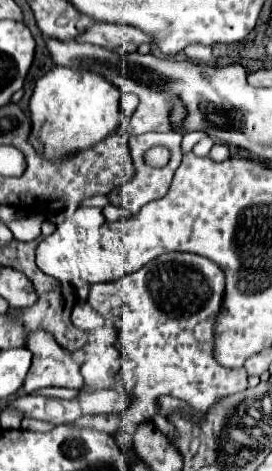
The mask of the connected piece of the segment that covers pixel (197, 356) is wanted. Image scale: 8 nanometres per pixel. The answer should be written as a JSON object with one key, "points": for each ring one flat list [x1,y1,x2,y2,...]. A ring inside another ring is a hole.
{"points":[[169,252,145,264,135,274,121,278,121,282,109,284,93,284,89,290,87,302,95,312,99,312,105,320,113,322,117,328,117,348,125,360,121,382,125,386,125,394,131,398,131,406,127,416,83,416,75,426,89,426,99,432,117,434,119,428,133,432,135,426,149,424,153,420,153,400,161,394,177,396,189,402,195,410,209,410,213,402,221,396,237,394,247,388,247,372,245,368,223,368,213,358,213,326,225,292,225,276,223,270,211,262,209,258,197,254]]}

